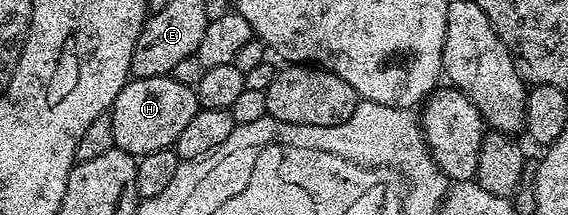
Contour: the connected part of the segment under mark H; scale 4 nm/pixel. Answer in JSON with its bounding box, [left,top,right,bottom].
[109,75,198,157]

